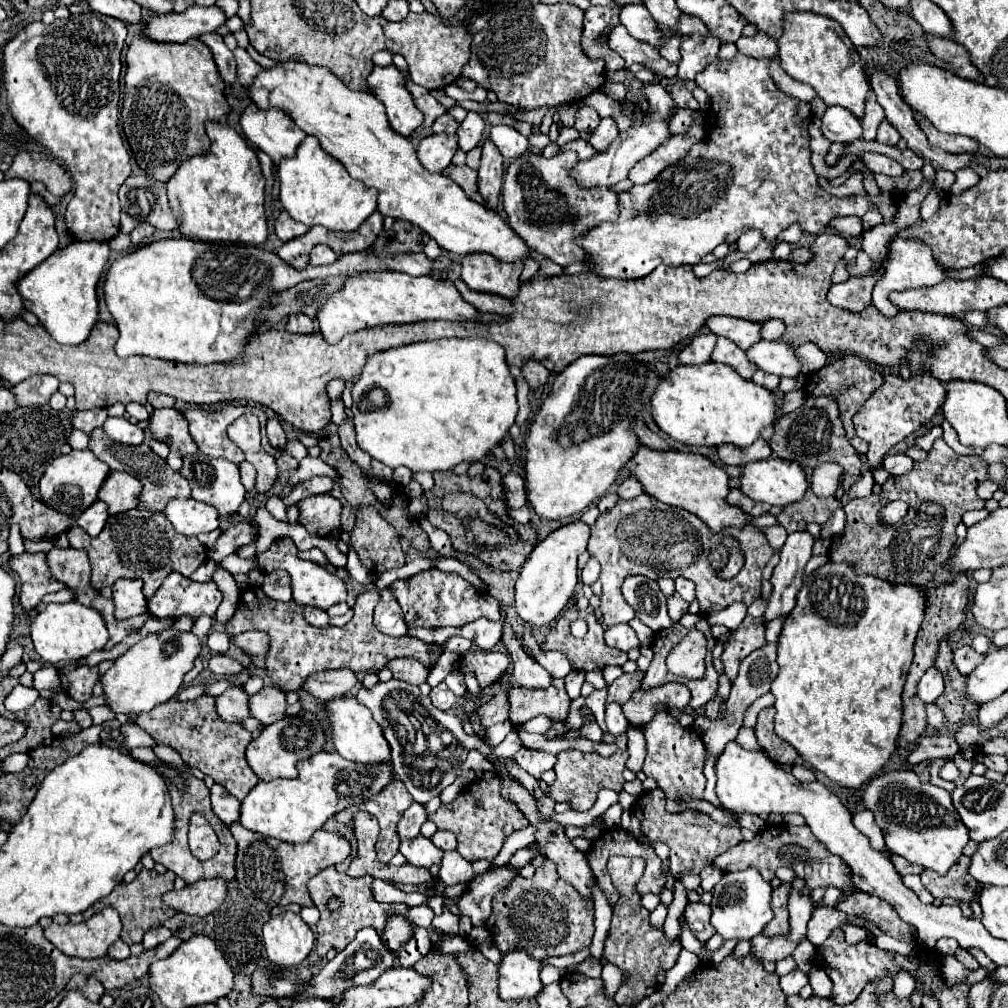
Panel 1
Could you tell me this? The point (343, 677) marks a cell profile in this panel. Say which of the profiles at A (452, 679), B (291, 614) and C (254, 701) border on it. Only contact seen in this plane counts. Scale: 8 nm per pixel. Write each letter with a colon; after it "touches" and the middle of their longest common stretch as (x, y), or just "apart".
A: apart
B: touches (325, 670)
C: apart

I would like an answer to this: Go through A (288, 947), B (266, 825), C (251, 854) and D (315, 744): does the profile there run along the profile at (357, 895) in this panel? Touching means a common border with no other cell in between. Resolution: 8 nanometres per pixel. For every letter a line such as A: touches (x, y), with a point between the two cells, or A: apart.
A: touches (314, 937)
B: apart
C: touches (311, 880)
D: apart

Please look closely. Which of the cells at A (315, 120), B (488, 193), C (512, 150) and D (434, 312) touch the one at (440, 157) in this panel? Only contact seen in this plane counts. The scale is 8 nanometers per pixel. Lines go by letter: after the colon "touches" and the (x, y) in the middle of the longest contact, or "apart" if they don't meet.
A: touches (423, 165)
B: apart
C: apart
D: apart

